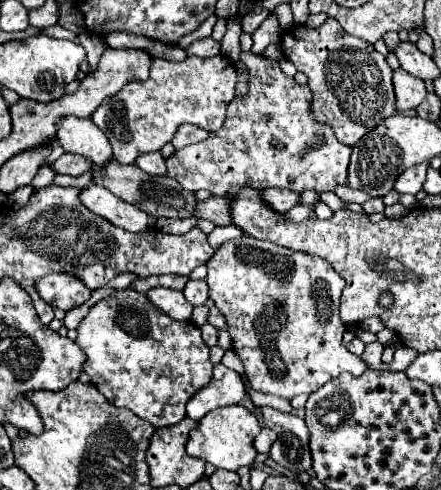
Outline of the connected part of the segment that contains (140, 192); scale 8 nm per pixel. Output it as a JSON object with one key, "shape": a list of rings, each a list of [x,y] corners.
{"shape":[[[110,161],[106,167],[96,169],[92,173],[92,183],[106,187],[122,201],[138,205],[142,211],[146,211],[154,217],[180,219],[180,217],[192,217],[194,215],[194,207],[196,207],[194,193],[182,189],[182,185],[178,185],[178,181],[174,181],[172,177],[150,177],[148,173],[142,173],[142,169],[138,169],[138,165],[122,165],[118,161]]]}

